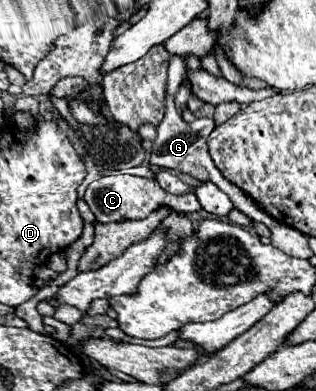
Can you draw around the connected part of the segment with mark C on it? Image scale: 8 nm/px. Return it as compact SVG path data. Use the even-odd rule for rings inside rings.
M111 174L111 176L105 176L101 180L91 182L87 192L85 192L85 200L87 200L91 212L95 214L97 222L101 222L101 224L113 224L113 222L125 222L125 220L143 220L161 204L167 204L175 211L183 213L201 209L193 192L183 196L171 196L165 190L161 190L161 186L155 180L137 178L131 174Z

